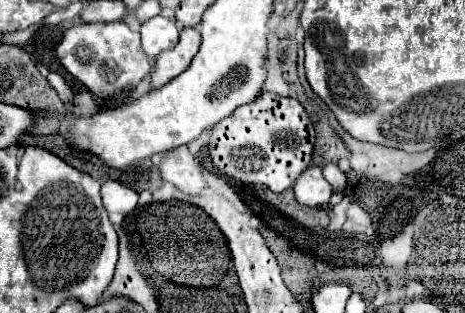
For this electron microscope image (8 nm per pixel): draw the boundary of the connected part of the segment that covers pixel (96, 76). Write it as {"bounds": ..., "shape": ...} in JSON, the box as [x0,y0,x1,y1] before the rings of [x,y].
{"bounds":[57,23,151,99],"shape":[[[127,23],[73,25],[65,31],[63,41],[57,47],[57,57],[61,65],[89,91],[105,99],[137,87],[139,81],[151,71],[151,61],[139,45],[139,33],[131,31]]]}

